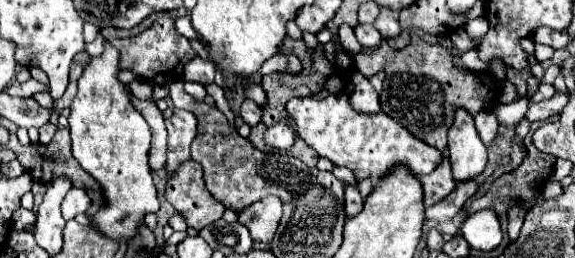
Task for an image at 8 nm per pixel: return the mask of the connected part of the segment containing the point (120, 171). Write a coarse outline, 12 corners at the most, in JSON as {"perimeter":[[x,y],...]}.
{"perimeter":[[91,57],[71,103],[71,151],[101,185],[91,216],[131,241],[159,199],[151,129],[117,81]]}

